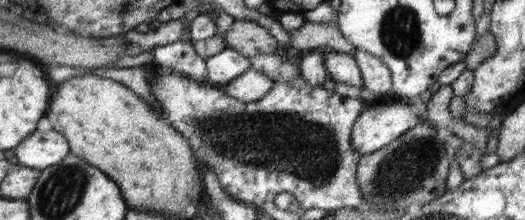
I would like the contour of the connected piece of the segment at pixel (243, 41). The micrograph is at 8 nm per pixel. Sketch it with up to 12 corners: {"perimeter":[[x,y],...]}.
{"perimeter":[[235,19],[221,36],[249,58],[270,59],[276,38],[255,21]]}

